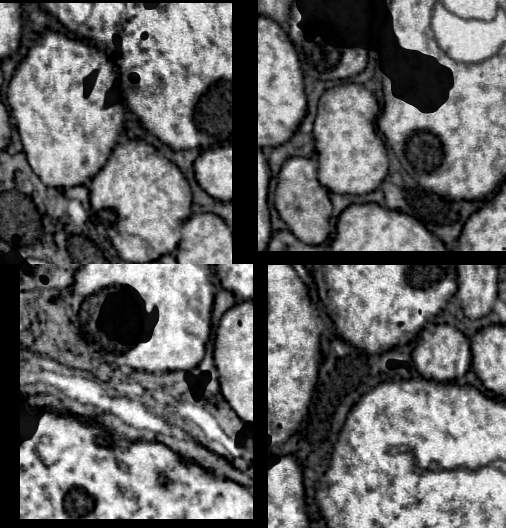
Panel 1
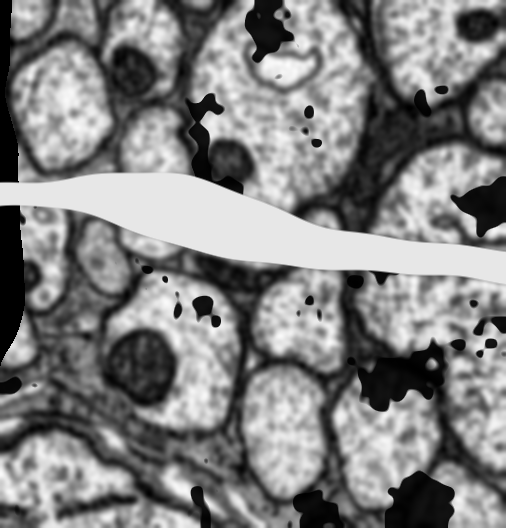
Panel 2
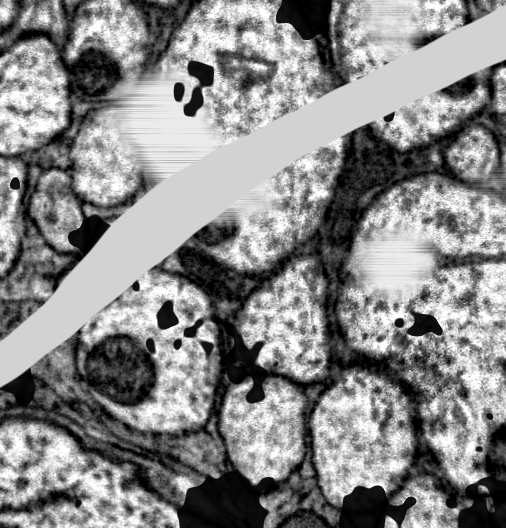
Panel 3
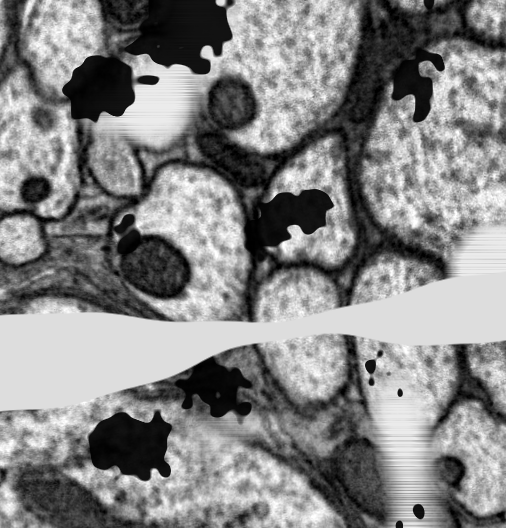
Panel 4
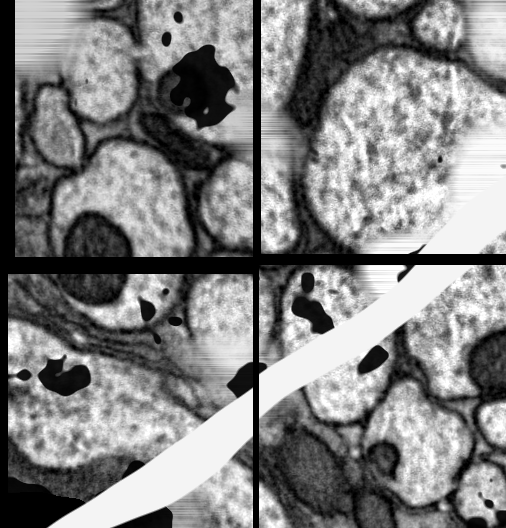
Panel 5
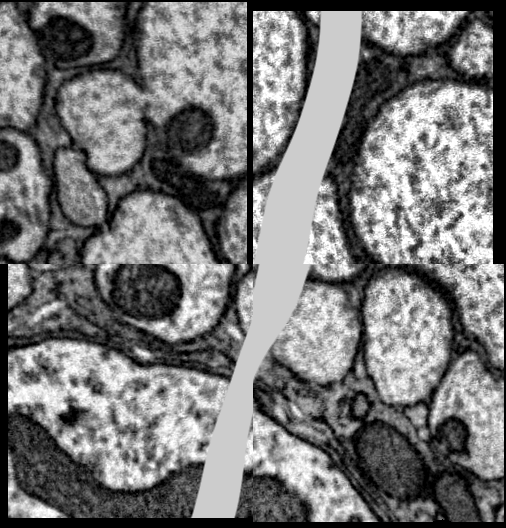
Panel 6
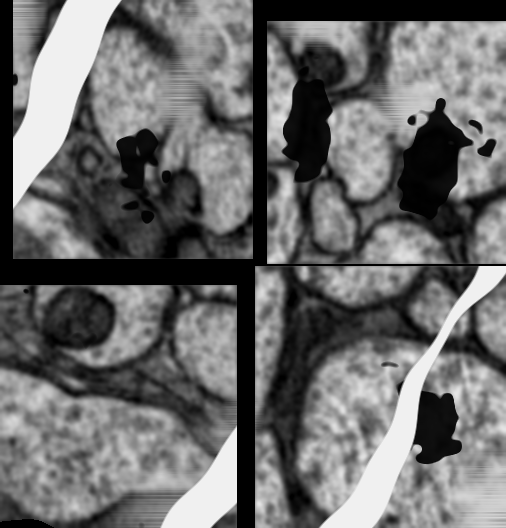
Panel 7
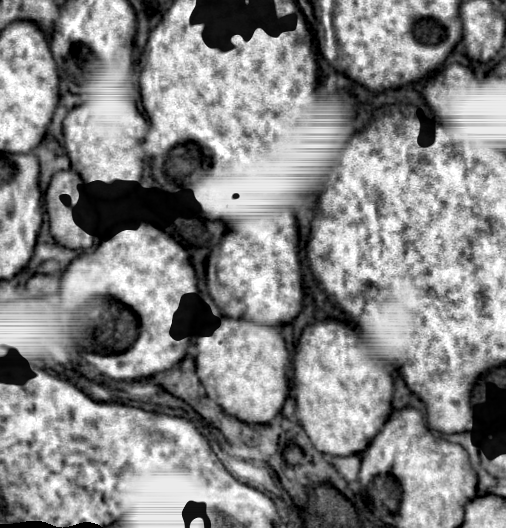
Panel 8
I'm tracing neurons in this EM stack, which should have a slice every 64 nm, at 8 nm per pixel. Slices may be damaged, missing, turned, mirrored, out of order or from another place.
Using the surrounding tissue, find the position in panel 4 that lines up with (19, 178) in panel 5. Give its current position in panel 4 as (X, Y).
(79, 207)

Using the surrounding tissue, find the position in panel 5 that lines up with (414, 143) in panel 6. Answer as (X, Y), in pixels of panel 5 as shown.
(372, 110)

